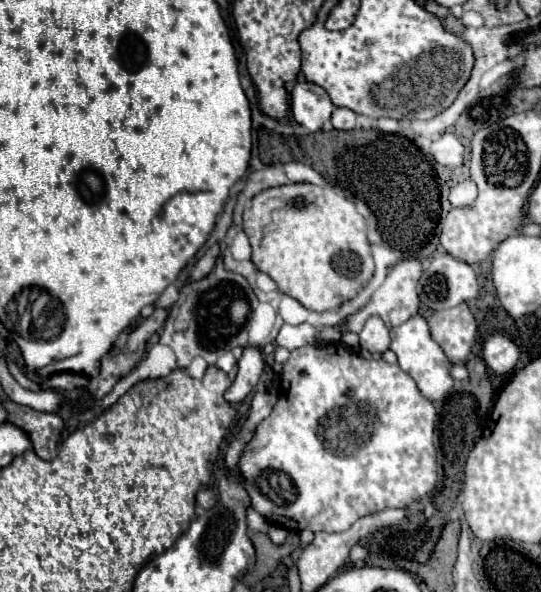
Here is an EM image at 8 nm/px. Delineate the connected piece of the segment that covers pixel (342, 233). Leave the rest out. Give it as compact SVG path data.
M293 183L283 187L271 187L253 197L251 207L243 213L243 227L251 241L251 261L263 273L267 273L279 287L279 291L295 297L303 307L323 313L339 309L341 303L351 301L361 287L373 277L375 265L367 241L367 223L357 213L355 205L339 197L329 187L311 183Z

